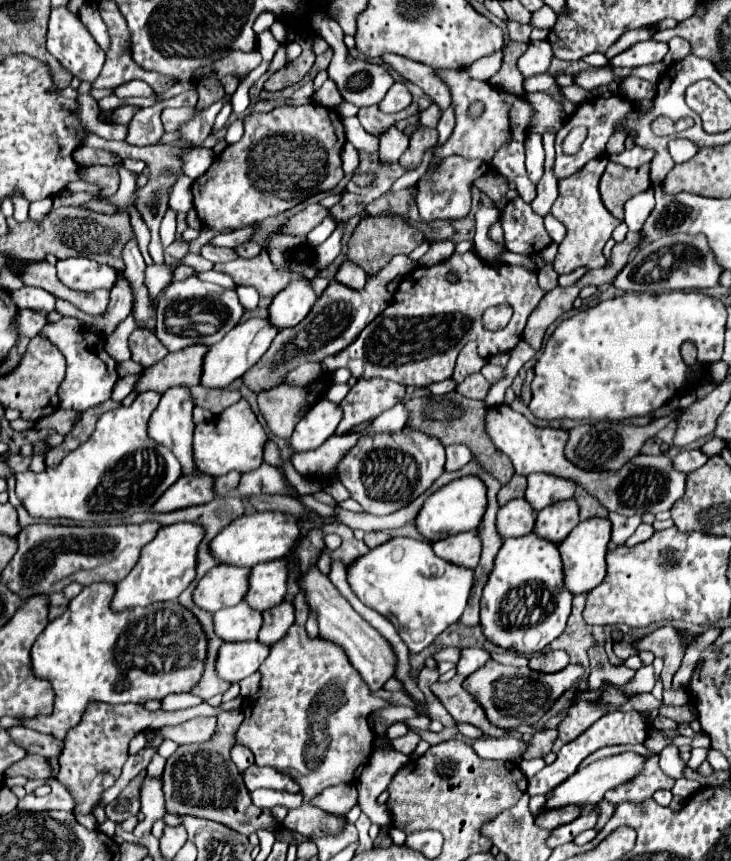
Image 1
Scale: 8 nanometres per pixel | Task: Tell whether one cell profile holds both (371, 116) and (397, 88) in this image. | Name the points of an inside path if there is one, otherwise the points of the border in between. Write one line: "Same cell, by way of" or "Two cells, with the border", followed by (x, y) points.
Two cells, with the border (378, 105), (378, 107), (381, 109), (381, 112), (397, 113), (401, 110), (404, 110), (405, 108), (408, 108), (413, 103)

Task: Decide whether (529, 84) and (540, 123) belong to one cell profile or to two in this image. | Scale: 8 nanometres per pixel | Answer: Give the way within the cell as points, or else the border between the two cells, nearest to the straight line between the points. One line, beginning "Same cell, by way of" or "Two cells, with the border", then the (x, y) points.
Two cells, with the border (524, 94), (529, 92), (545, 92), (546, 94), (553, 96), (555, 100), (560, 100)

